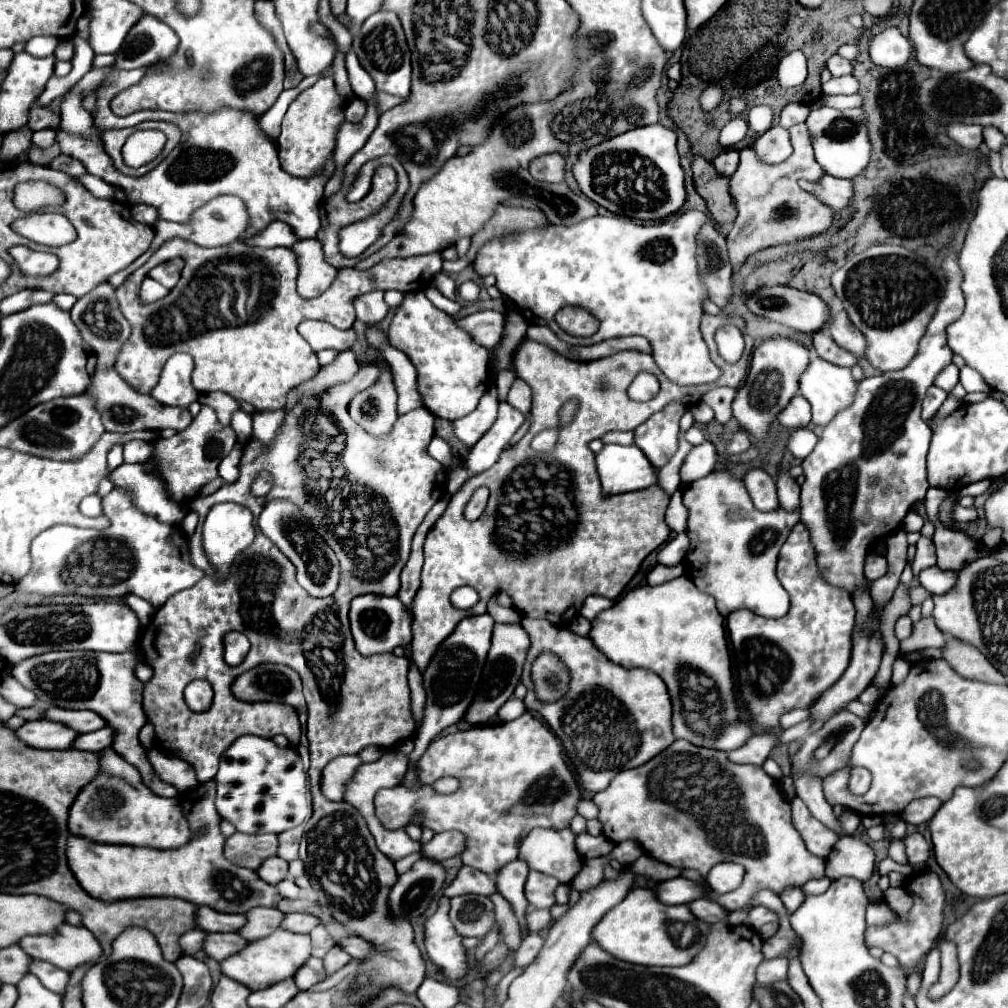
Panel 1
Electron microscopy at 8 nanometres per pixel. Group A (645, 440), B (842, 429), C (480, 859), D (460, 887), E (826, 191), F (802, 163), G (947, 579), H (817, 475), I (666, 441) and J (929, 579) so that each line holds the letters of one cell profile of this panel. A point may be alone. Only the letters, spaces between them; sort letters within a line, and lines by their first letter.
A I
B H
C
D
E
F
G J

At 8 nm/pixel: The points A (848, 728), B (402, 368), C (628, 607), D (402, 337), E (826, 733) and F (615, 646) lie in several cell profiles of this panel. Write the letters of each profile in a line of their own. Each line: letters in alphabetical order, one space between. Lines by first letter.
A E
B
C F
D

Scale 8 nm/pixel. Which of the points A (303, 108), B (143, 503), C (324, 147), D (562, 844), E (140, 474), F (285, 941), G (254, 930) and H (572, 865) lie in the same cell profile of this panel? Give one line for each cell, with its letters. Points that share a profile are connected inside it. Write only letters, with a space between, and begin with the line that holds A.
A C
B E
D H
F
G

